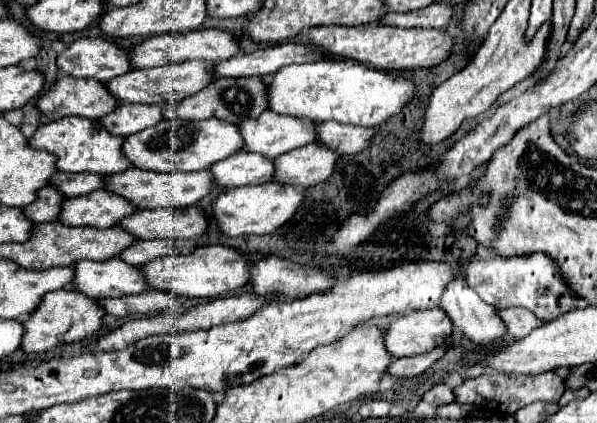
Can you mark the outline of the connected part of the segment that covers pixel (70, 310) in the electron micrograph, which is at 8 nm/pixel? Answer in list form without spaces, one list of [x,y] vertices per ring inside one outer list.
[[[54,290],[48,292],[38,306],[38,310],[30,316],[30,320],[24,322],[24,340],[22,340],[22,350],[24,352],[46,352],[62,344],[74,344],[88,340],[96,336],[102,328],[102,318],[104,310],[98,304],[98,300],[76,292],[76,290]]]

